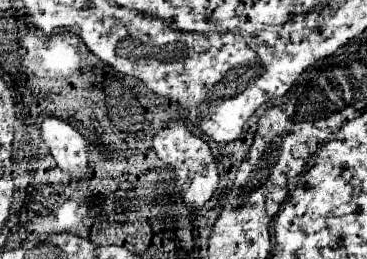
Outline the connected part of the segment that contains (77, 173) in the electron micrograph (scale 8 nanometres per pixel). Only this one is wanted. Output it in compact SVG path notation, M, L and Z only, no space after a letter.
M49 116L43 118L41 132L57 166L65 174L69 174L71 180L81 180L89 176L87 140L73 126L59 118Z

